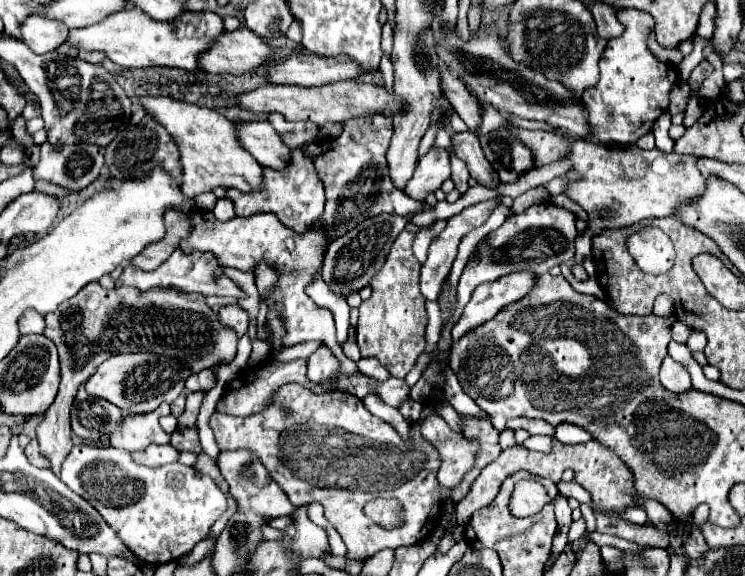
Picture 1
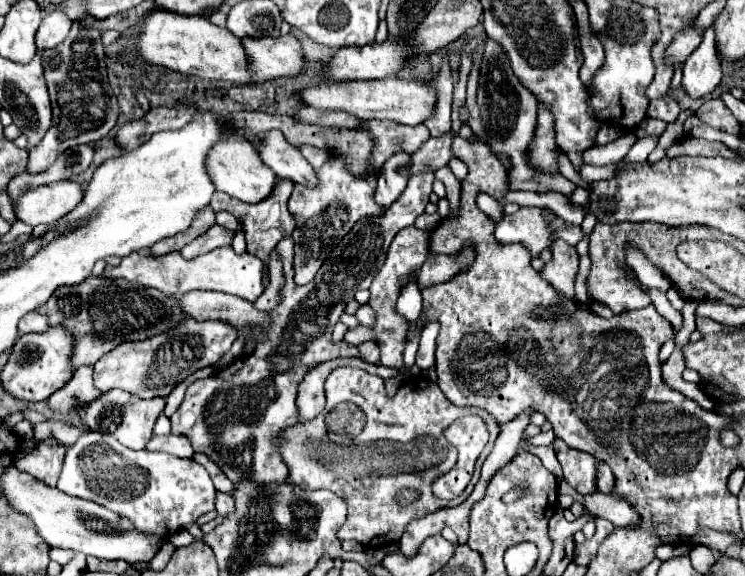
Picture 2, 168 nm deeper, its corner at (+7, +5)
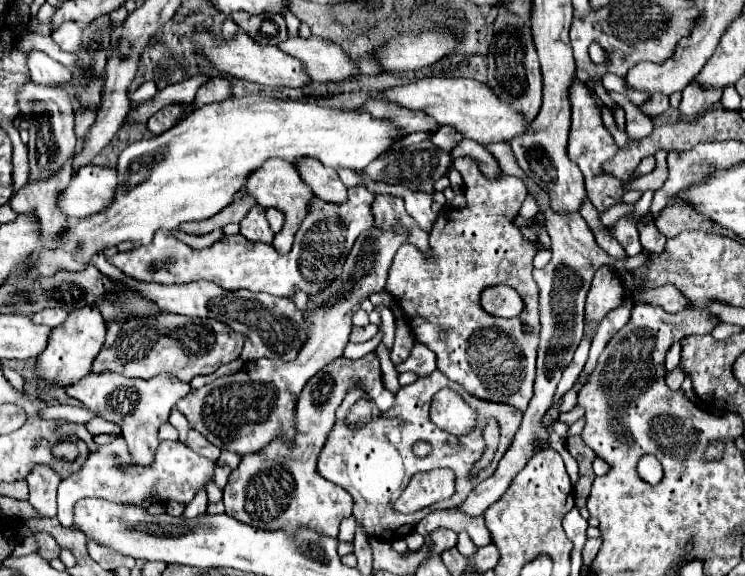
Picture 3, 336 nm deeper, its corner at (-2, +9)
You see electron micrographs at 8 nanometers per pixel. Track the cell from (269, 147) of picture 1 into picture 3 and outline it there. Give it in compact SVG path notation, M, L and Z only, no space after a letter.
M301 158L293 166L299 172L299 176L303 178L303 182L307 182L307 186L311 186L313 194L319 196L321 200L335 202L335 204L347 200L347 188L343 186L343 182L339 180L339 176L333 168L323 166L315 158Z

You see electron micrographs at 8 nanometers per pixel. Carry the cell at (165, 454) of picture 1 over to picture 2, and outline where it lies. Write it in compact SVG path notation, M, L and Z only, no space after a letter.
M168 434L168 436L152 436L152 440L148 442L146 450L160 450L160 452L168 452L174 454L178 458L192 458L196 452L190 446L186 436L176 436L176 434Z

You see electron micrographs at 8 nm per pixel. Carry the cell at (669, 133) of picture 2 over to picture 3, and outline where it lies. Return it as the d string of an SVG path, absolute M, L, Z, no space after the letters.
M665 150L657 152L655 158L656 168L651 173L633 180L632 183L625 184L626 191L638 190L645 192L647 190L659 190L663 186L663 182L667 178L667 154L665 154Z

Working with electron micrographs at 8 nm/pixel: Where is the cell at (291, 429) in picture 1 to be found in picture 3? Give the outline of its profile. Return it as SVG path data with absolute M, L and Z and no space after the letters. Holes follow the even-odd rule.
M435 370L429 376L417 378L409 386L401 386L399 392L395 394L395 404L387 412L381 412L377 408L377 414L375 414L375 404L371 402L369 394L361 388L361 382L355 382L349 388L349 392L345 394L341 406L337 408L335 426L329 432L327 442L325 442L325 446L323 446L323 450L317 458L317 472L325 480L331 480L333 484L339 484L341 488L345 488L353 496L353 500L357 502L357 518L355 518L357 526L363 528L367 532L367 536L371 536L371 538L377 536L377 538L385 538L385 540L391 540L391 538L399 540L399 538L407 536L409 532L413 532L415 522L419 522L431 510L431 508L423 508L423 510L413 512L413 514L401 514L393 508L395 500L405 490L411 476L417 474L417 472L429 472L429 470L435 470L435 468L453 470L455 472L455 494L443 506L459 506L461 502L465 502L467 494L475 488L475 482L481 482L481 480L489 478L495 472L499 458L509 448L511 438L513 438L513 434L517 432L517 428L521 424L521 416L523 414L519 414L519 410L515 410L507 404L473 398L459 384L451 382L439 370ZM445 386L459 392L465 398L465 402L475 410L475 414L479 418L477 420L479 424L473 428L473 432L469 432L465 436L453 436L453 434L447 434L447 432L439 430L431 422L431 418L429 418L431 398L433 398L435 392L439 392ZM489 416L497 418L497 422L501 426L499 448L497 448L495 458L489 464L489 468L485 468L475 480L467 480L469 470L473 468L473 464L483 454L481 430L483 430L483 422ZM417 442L427 442L431 446L431 454L427 454L425 458L415 456L413 446Z

